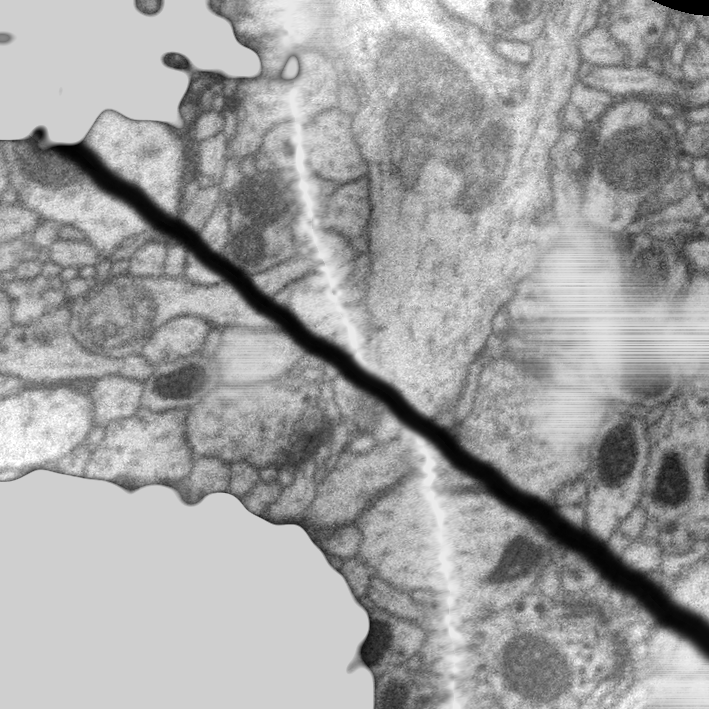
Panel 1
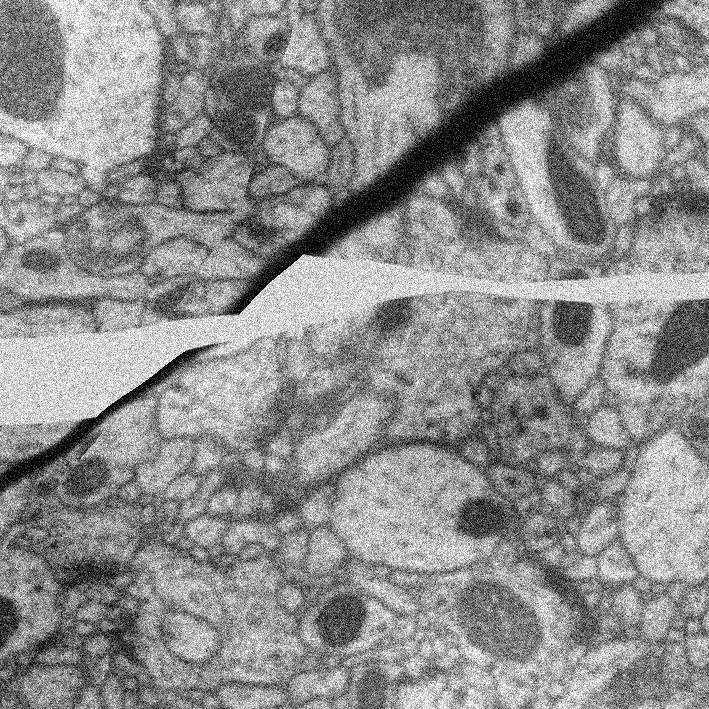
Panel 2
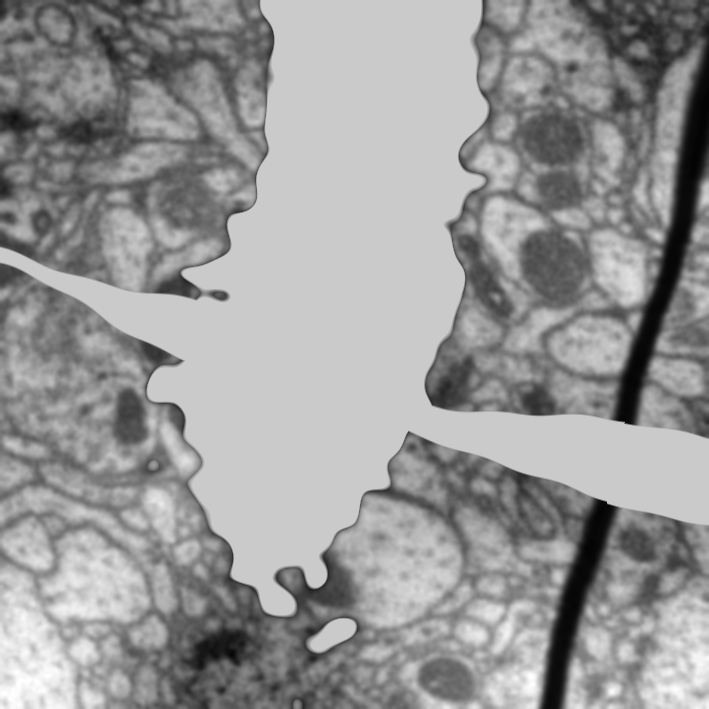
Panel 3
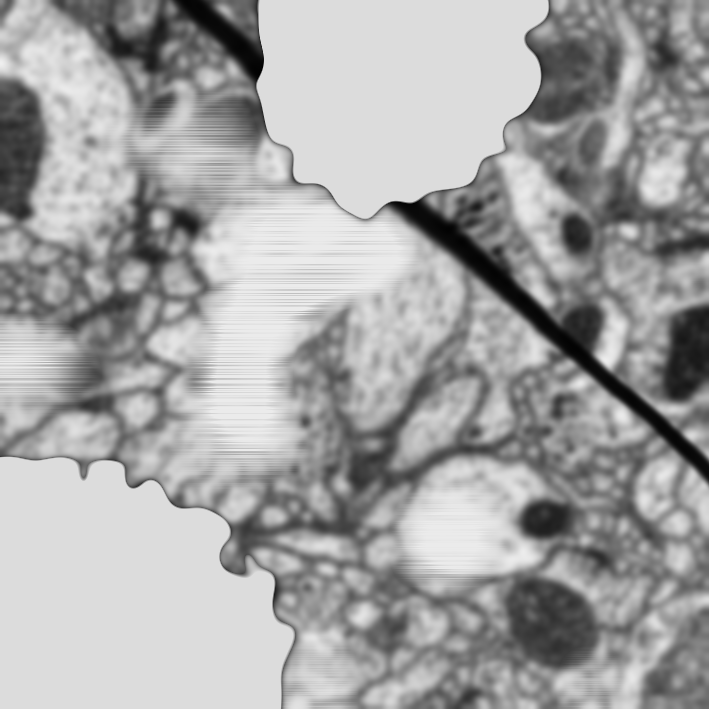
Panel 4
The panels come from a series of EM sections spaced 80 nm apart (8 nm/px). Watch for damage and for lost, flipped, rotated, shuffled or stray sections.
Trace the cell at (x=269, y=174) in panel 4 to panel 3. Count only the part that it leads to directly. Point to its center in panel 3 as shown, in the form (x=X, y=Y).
(x=493, y=168)

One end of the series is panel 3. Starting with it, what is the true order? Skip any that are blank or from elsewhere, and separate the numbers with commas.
3, 1, 2, 4

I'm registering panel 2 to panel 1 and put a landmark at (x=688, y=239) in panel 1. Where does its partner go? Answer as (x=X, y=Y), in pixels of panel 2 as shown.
(x=605, y=72)

